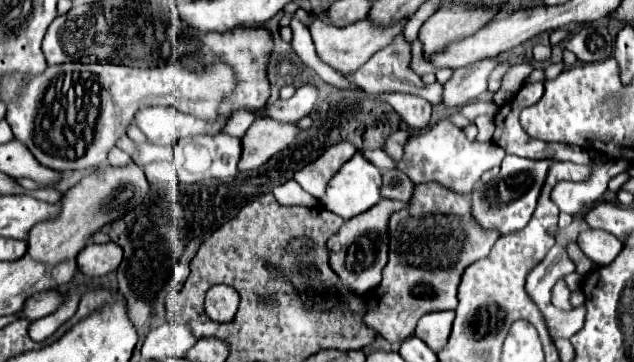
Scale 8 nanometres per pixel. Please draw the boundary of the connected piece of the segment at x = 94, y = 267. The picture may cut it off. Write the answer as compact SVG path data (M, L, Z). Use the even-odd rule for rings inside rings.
M114 242L108 244L88 244L78 254L78 268L90 278L106 276L118 268L122 262L122 248Z

